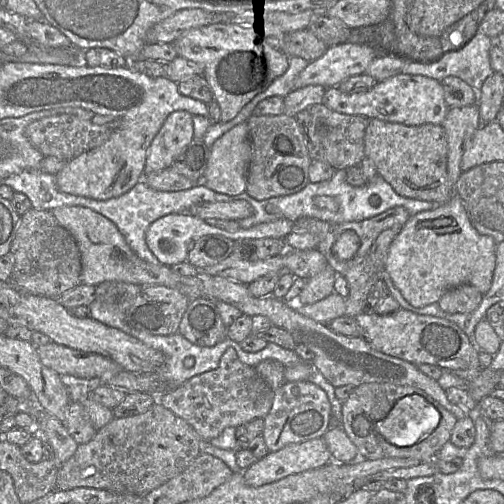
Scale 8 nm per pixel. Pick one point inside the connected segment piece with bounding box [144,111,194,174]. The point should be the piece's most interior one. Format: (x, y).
(176, 133)

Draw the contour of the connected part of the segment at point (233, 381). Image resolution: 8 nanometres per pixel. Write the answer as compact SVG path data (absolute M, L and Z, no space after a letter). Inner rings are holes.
M227 349L219 366L194 376L172 391L157 396L158 402L176 416L185 420L209 442L227 427L238 427L256 418L264 418L270 411L275 391L257 374L255 369L240 361L234 349Z

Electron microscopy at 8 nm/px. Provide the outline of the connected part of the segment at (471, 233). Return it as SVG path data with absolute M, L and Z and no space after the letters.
M454 193L448 202L410 217L389 247L384 271L390 275L395 287L406 301L415 308L438 303L448 289L463 284L472 285L485 295L492 285L496 247L497 243L492 237L478 233L462 199Z

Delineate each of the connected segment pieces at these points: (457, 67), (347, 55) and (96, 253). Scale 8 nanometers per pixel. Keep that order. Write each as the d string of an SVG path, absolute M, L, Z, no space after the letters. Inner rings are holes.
M478 31L477 34L461 49L443 53L443 57L439 62L431 65L405 62L401 67L400 74L422 75L437 81L442 81L449 76L455 76L465 81L474 90L479 91L485 80L494 73L490 63L490 49L494 44L494 40Z
M348 41L331 46L323 56L309 62L295 81L294 90L309 85L337 87L351 76L366 73L375 57L368 43Z
M82 206L60 207L50 211L58 223L75 239L82 263L81 282L98 286L105 281L124 282L145 286L165 286L177 290L190 301L205 298L203 276L181 276L165 265L154 265L142 260L126 243L117 226L103 215Z

